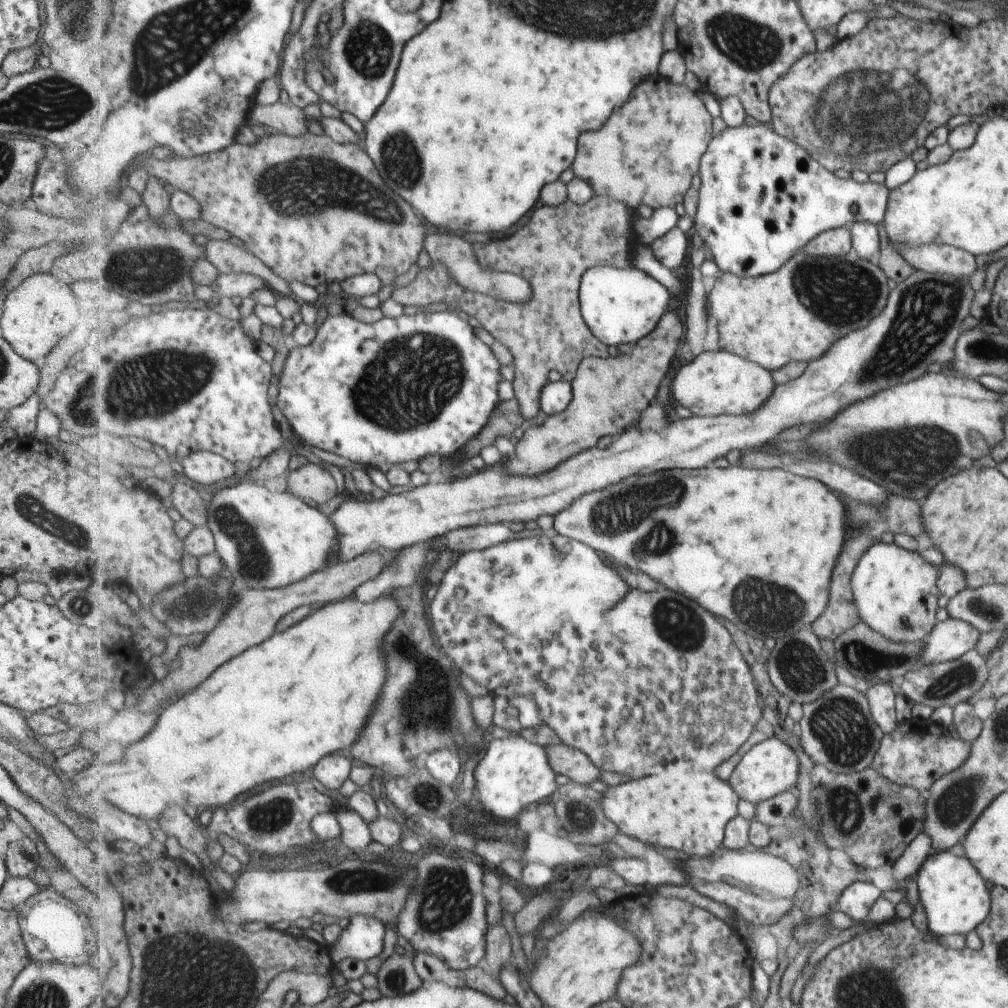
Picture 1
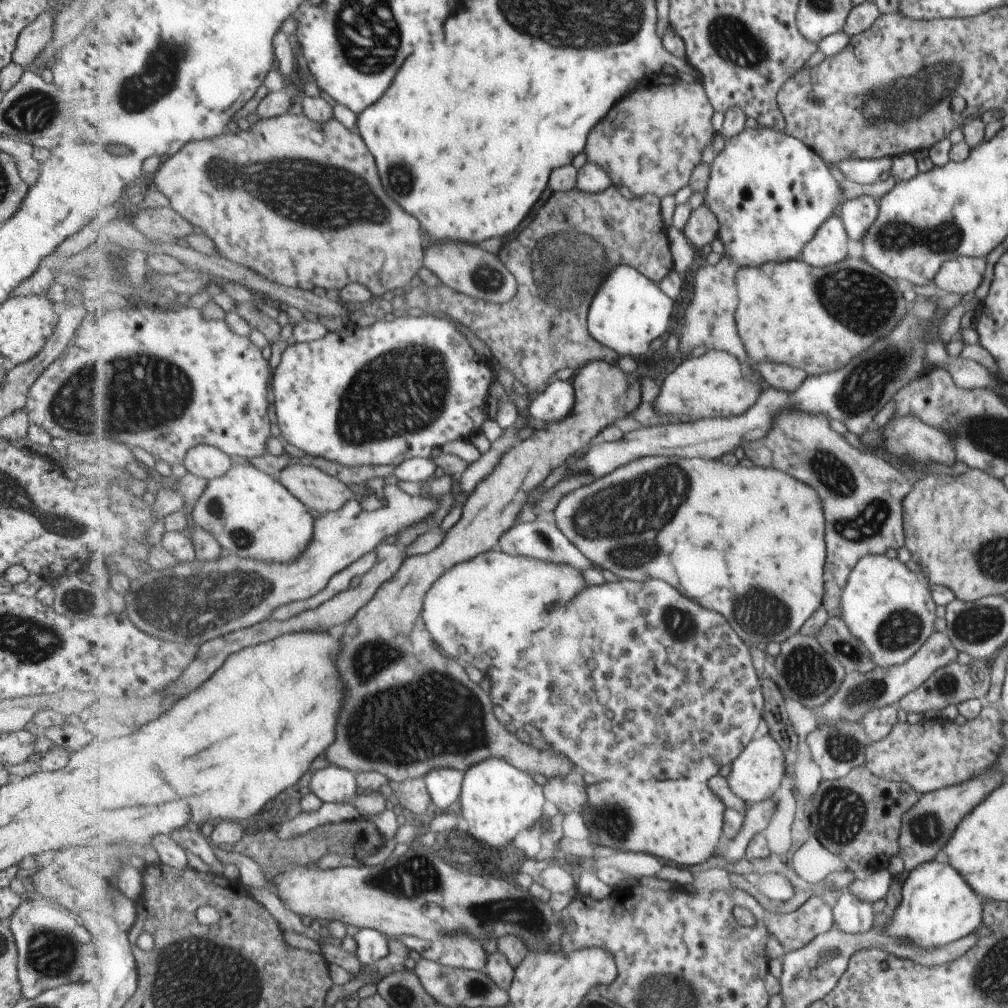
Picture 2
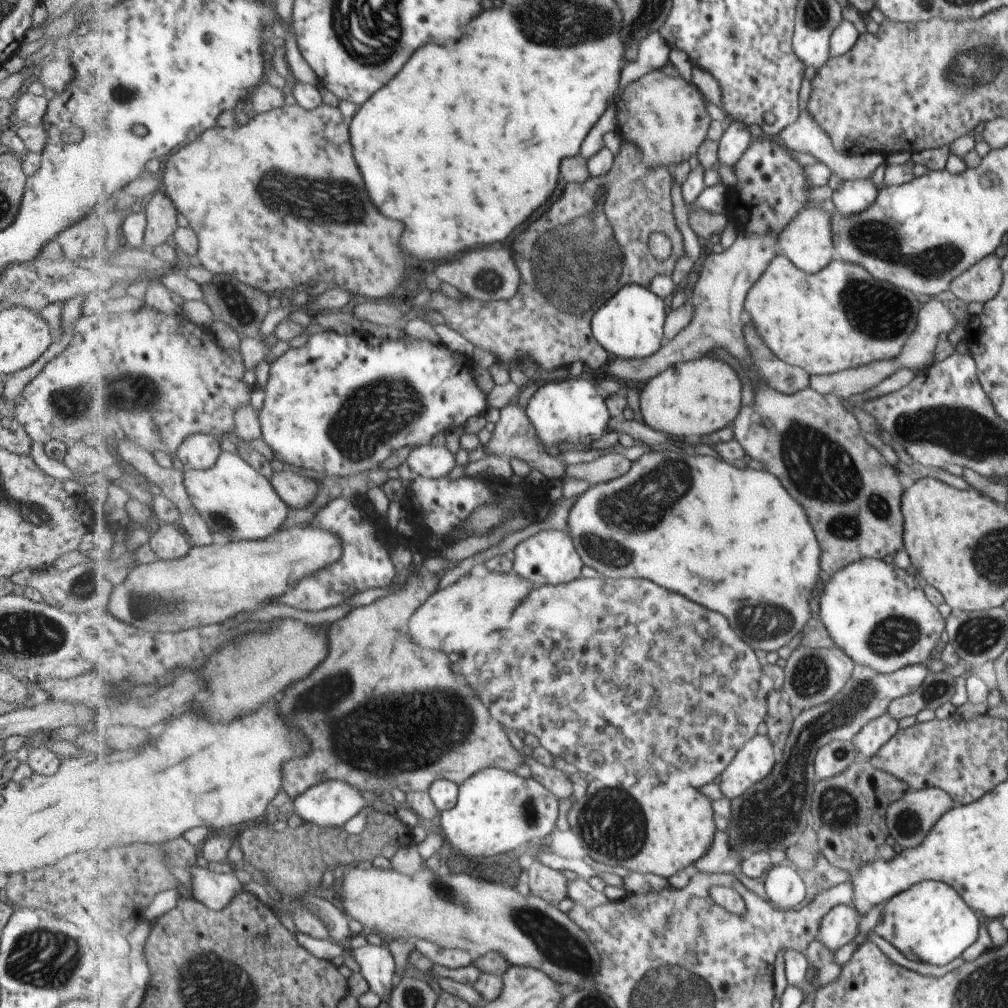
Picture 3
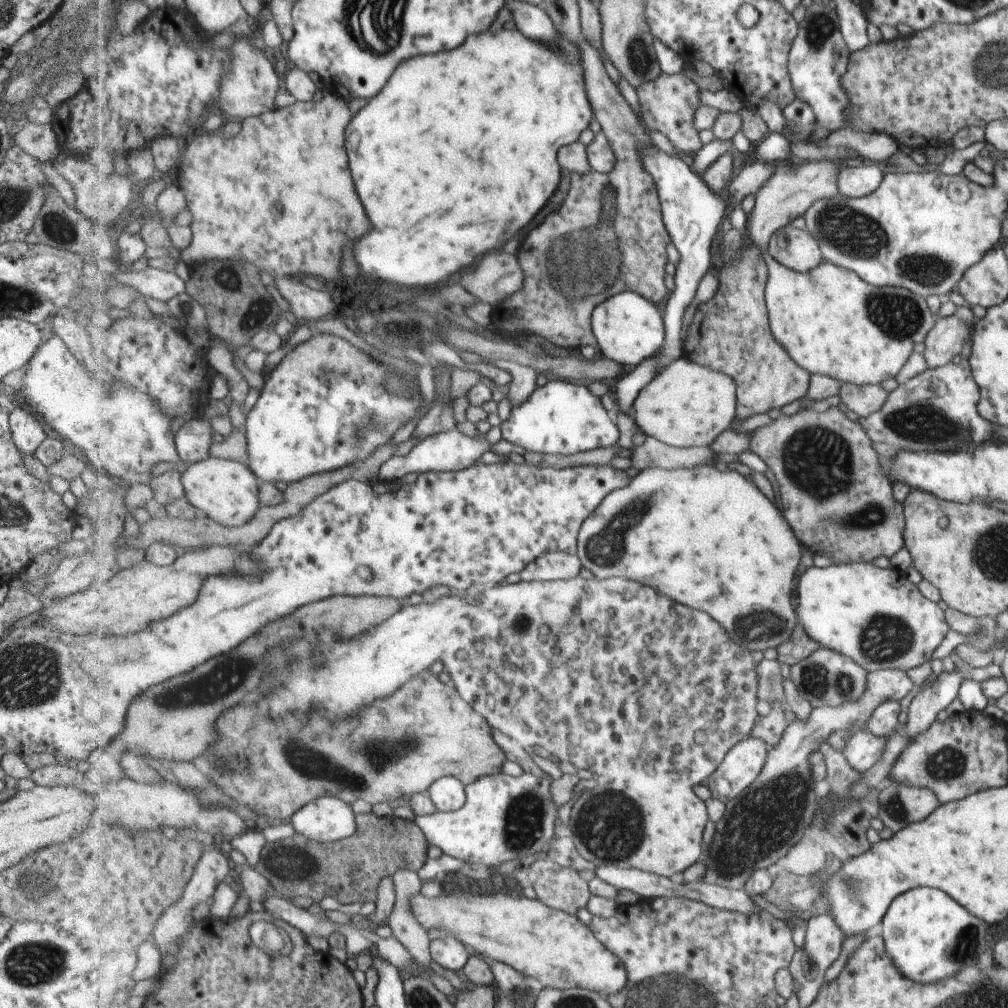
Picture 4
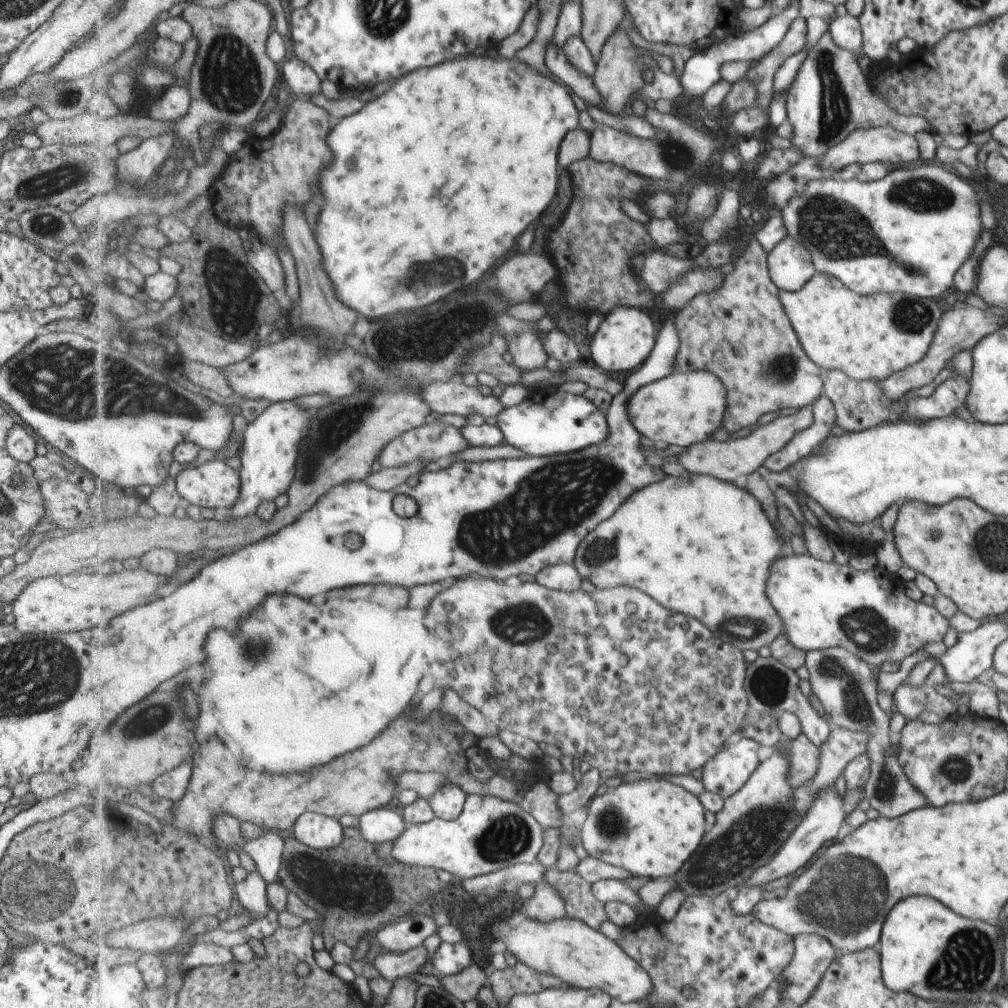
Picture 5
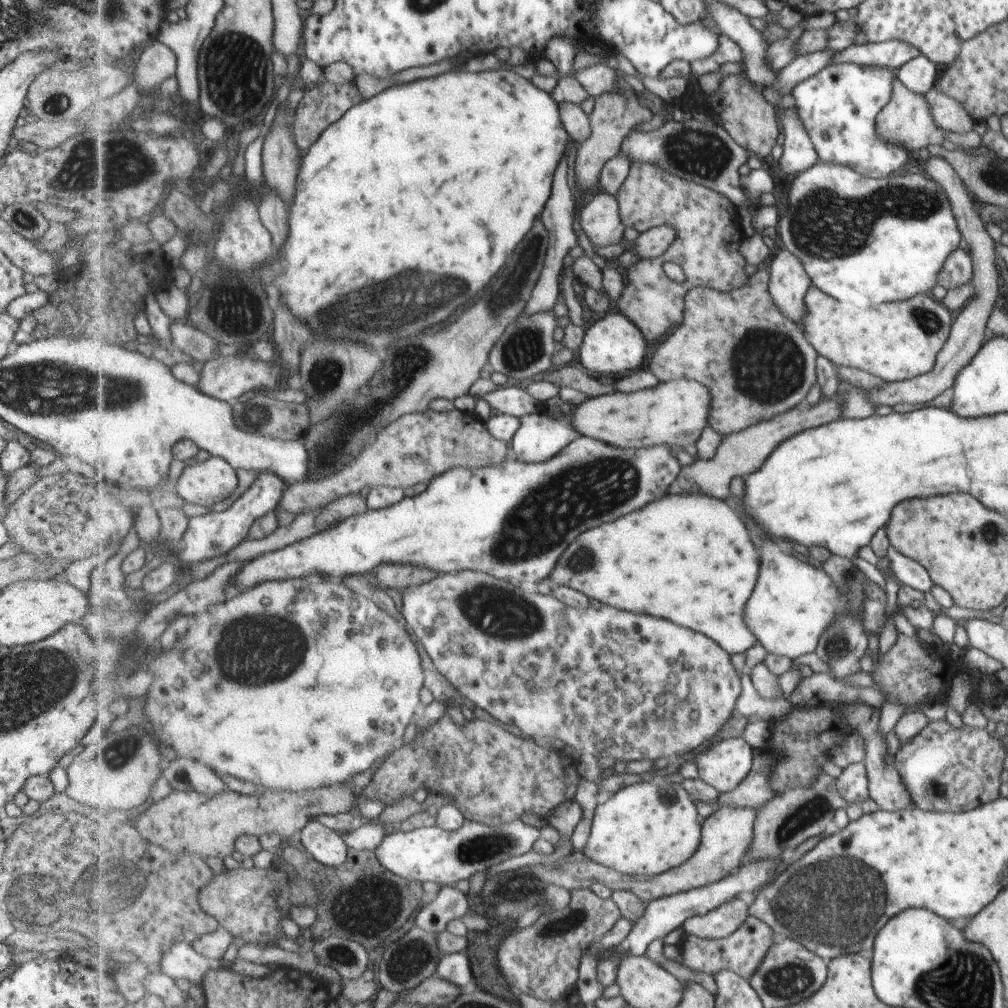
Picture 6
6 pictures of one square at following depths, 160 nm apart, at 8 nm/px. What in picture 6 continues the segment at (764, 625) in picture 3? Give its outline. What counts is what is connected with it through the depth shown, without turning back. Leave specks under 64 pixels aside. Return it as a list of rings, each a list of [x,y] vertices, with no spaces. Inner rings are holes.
[[[667,493],[665,496],[658,498],[651,504],[646,504],[643,510],[631,513],[631,516],[623,516],[615,522],[603,524],[599,528],[593,528],[589,532],[585,532],[583,536],[579,536],[575,540],[575,544],[571,544],[571,548],[567,548],[567,552],[563,554],[563,560],[559,560],[557,568],[550,577],[551,583],[555,586],[567,585],[571,588],[583,591],[589,598],[601,600],[601,603],[613,604],[615,608],[633,612],[647,612],[653,616],[672,620],[681,626],[701,631],[703,634],[710,636],[717,644],[720,644],[730,654],[737,652],[747,652],[749,648],[753,648],[757,644],[758,638],[756,634],[749,628],[746,621],[747,602],[753,594],[759,578],[759,546],[755,544],[751,532],[747,530],[745,522],[739,518],[739,514],[733,510],[734,502],[725,502],[725,500],[707,493]]]

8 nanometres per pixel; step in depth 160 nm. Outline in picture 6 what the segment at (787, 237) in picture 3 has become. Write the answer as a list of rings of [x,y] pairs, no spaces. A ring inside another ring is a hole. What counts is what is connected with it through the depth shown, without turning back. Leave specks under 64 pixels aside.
[[[785,247],[773,254],[769,264],[769,291],[774,303],[787,318],[802,328],[806,315],[804,296],[812,282],[801,261]]]

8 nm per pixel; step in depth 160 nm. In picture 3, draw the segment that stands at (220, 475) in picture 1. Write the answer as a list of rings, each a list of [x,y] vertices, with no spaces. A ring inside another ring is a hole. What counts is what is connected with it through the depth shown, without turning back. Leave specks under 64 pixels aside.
[[[197,433],[188,436],[176,456],[183,464],[184,470],[207,470],[213,468],[221,456],[220,440],[213,435]]]

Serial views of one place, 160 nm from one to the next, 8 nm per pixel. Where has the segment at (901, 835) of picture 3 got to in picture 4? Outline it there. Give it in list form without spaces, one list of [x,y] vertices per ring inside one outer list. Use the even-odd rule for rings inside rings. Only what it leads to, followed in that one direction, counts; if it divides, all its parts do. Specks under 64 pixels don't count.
[[[886,780],[878,790],[877,817],[893,833],[925,819],[939,806],[938,797],[928,788],[915,788]]]

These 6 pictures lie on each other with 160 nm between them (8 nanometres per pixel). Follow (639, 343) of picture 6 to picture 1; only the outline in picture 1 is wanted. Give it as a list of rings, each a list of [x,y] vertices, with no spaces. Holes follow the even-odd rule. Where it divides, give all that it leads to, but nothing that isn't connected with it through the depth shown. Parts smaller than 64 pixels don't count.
[[[596,265],[583,275],[580,301],[583,318],[606,345],[637,343],[657,328],[671,302],[669,289],[639,267]]]

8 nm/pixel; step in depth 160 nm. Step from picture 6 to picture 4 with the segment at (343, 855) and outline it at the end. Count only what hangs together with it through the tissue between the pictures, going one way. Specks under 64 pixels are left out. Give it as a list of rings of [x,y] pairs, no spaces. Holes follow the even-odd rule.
[[[322,796],[307,803],[291,816],[295,833],[320,843],[349,840],[357,834],[355,812],[338,796]]]

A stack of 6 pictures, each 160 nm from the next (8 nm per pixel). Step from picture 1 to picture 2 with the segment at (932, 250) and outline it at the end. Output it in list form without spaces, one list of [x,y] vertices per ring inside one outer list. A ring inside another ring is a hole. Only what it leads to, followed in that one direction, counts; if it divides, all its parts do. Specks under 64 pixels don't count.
[[[956,256],[944,260],[935,275],[935,286],[941,293],[957,293],[963,296],[975,290],[983,278],[985,261],[979,257]]]

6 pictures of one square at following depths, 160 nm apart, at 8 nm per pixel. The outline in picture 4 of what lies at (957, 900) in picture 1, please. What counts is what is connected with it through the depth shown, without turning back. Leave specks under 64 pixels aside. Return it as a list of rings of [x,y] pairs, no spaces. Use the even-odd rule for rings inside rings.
[[[915,887],[898,895],[883,916],[878,933],[899,972],[916,983],[953,976],[965,964],[973,965],[977,952],[993,946],[993,936],[985,921],[977,920],[954,897],[931,887]]]

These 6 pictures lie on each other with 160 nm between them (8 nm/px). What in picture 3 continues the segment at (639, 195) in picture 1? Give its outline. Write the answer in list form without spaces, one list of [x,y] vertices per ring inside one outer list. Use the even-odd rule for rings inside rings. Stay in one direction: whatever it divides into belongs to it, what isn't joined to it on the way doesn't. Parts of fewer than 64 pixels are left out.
[[[661,70],[651,71],[649,74],[631,81],[620,96],[617,103],[618,134],[638,149],[638,158],[647,166],[661,165],[669,170],[685,163],[693,154],[698,154],[702,144],[707,142],[707,130],[711,126],[711,116],[707,112],[707,101],[703,94],[687,82],[681,75],[677,78],[667,76]]]

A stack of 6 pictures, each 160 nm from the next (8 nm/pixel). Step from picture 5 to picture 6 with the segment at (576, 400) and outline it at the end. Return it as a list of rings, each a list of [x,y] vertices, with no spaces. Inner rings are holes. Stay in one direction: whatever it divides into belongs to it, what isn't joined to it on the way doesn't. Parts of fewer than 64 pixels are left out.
[[[537,409],[534,413],[518,417],[520,425],[512,440],[514,456],[528,463],[540,463],[553,458],[566,446],[575,442],[580,432],[574,427],[574,411],[559,418],[552,418],[547,412]]]

